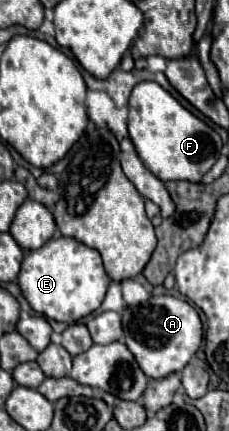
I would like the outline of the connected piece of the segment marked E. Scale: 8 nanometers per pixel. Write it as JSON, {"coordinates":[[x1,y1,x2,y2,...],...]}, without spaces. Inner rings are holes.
{"coordinates":[[61,235,53,237,43,247,29,251,19,271,19,287,27,303,39,315,69,325,77,323,101,305,107,285,109,277,103,269,101,255,83,243]]}

